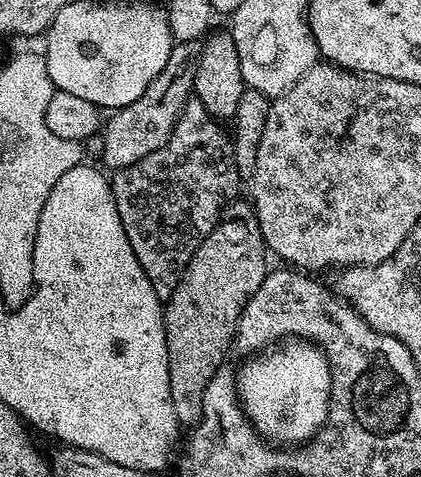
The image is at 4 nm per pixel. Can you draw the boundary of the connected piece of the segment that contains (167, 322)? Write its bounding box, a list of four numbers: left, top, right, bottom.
[163,200,269,428]

